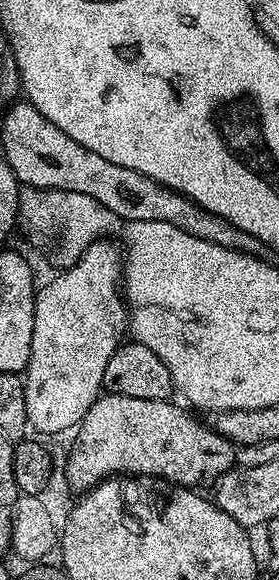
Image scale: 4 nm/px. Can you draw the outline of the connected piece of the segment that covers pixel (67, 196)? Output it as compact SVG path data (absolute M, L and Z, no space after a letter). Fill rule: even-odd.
M22 188L18 191L18 222L30 238L51 242L58 249L62 264L73 264L93 242L109 239L120 227L120 220L92 196L67 190Z

